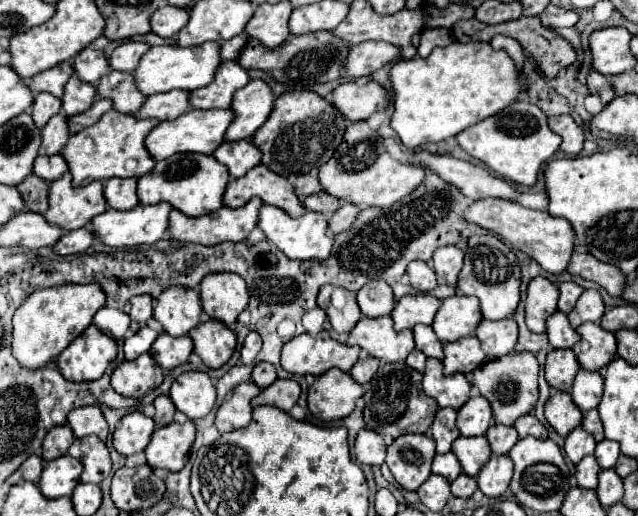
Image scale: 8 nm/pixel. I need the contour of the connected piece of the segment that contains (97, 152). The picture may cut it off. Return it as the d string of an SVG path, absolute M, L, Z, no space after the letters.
M108 111L102 119L70 137L66 147L62 149L64 159L70 165L70 173L74 177L76 187L84 187L96 179L110 179L110 177L142 177L150 173L154 167L154 159L146 153L146 133L154 129L158 121L154 119L138 119L136 115L122 115L118 111Z

